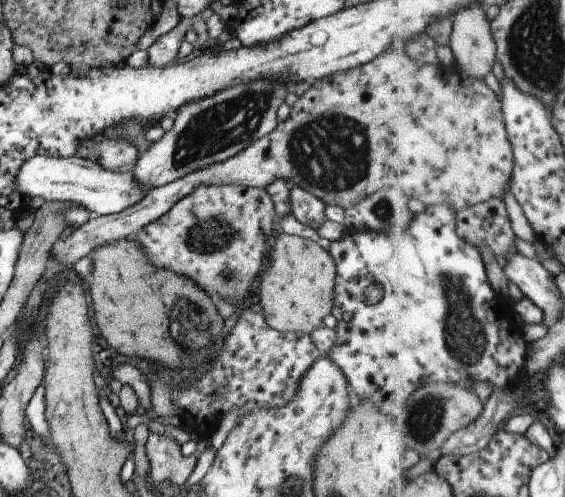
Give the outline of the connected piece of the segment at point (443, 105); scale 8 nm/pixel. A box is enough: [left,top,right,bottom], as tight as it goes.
[49,46,515,267]

